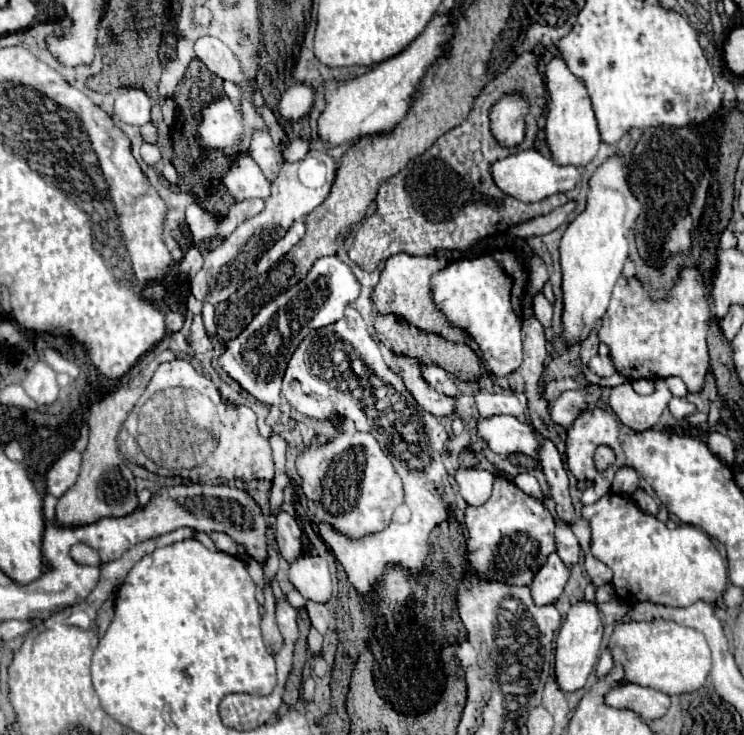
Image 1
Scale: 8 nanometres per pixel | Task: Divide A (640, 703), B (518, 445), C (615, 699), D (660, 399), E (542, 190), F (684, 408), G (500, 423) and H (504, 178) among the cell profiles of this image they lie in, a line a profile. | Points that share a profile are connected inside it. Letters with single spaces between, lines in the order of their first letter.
A C
B G
D
E H
F

